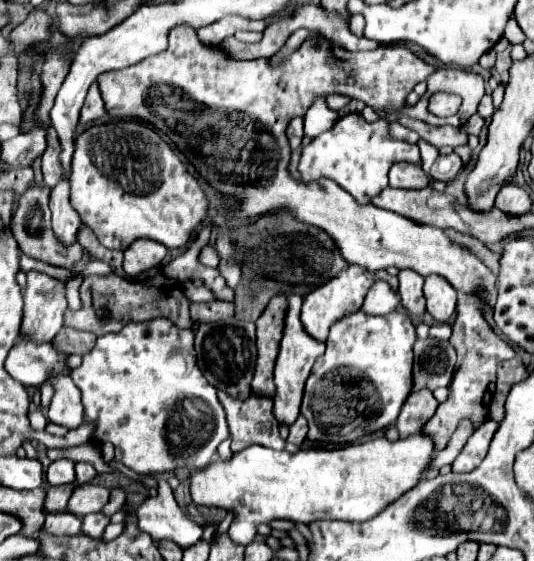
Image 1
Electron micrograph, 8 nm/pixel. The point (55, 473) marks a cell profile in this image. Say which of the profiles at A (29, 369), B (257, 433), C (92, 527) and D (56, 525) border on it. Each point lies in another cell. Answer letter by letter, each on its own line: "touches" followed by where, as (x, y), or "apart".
A: apart
B: apart
C: apart
D: apart

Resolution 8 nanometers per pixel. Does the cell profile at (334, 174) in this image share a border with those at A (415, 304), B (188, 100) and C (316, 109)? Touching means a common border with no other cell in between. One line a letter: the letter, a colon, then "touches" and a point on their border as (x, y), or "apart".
A: apart
B: touches (337, 185)
C: touches (328, 129)

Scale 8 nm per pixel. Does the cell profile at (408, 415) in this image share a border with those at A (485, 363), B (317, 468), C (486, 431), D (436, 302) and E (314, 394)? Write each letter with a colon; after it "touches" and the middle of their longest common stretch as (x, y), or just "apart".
A: touches (430, 417)
B: touches (410, 435)
C: apart
D: apart
E: touches (402, 405)

